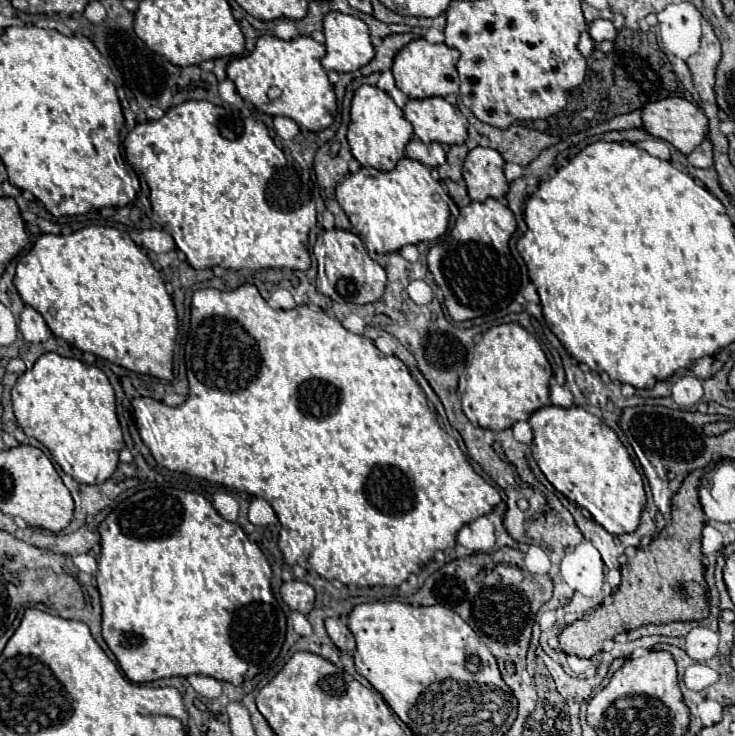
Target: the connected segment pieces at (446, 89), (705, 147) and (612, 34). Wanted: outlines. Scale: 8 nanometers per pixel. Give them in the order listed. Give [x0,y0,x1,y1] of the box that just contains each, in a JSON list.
[[393,39,459,99],[687,139,713,169],[589,19,617,43]]

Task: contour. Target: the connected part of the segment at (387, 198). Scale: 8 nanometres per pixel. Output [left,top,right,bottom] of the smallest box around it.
[337,159,449,253]

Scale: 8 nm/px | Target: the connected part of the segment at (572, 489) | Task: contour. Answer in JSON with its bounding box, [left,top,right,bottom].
[529,407,645,535]

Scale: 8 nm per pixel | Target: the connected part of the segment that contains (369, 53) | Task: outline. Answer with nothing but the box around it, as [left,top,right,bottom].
[321,11,375,71]

